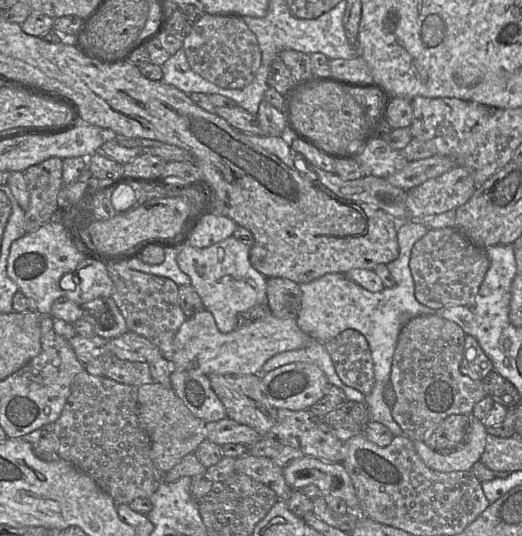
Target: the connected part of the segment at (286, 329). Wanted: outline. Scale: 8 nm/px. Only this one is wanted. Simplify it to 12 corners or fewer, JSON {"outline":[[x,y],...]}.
{"outline":[[205,308],[174,337],[173,370],[261,374],[309,341],[268,314],[223,333]]}

